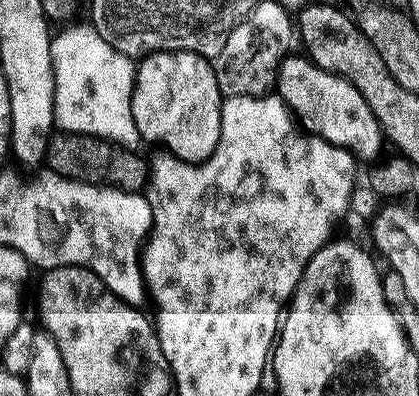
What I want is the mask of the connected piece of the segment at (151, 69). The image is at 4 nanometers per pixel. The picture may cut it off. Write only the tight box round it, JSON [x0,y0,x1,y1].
[131,53,225,165]

